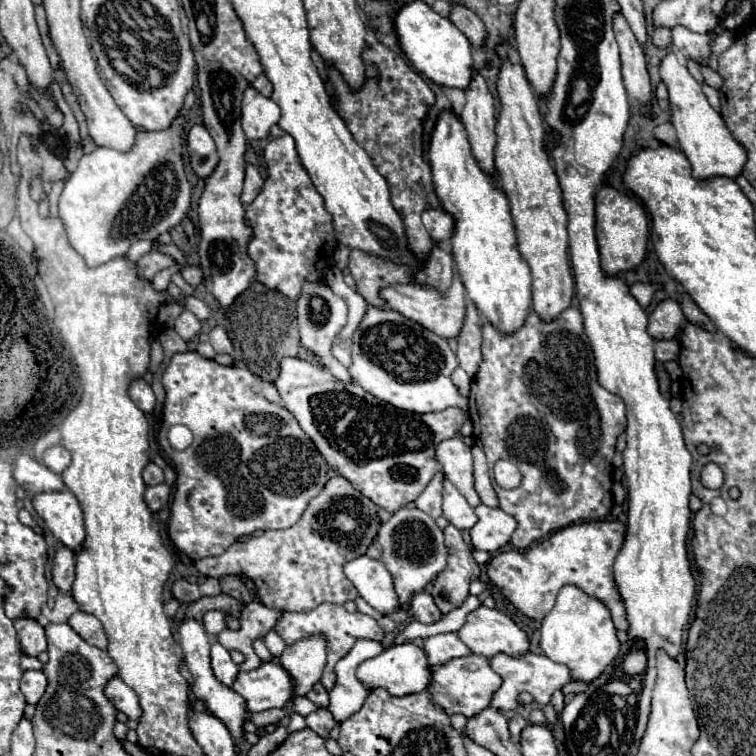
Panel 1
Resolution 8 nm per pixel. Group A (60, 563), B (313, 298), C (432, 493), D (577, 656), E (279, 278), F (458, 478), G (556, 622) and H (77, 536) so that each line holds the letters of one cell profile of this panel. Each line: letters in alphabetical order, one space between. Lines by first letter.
A
B
C
D G
E
F
H

